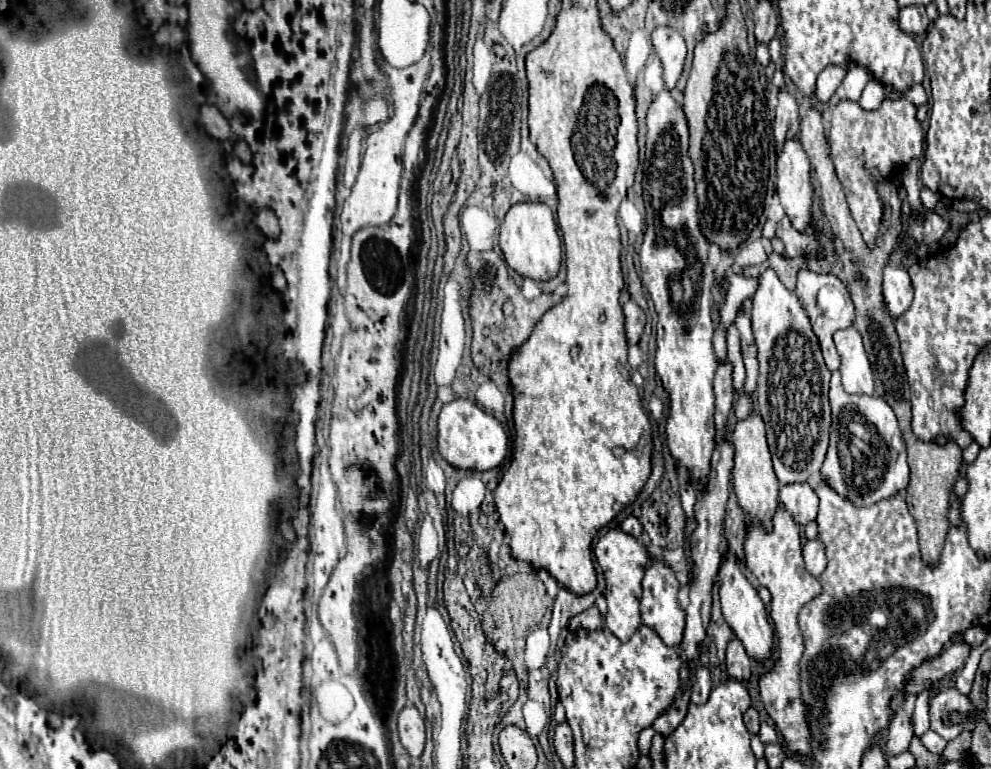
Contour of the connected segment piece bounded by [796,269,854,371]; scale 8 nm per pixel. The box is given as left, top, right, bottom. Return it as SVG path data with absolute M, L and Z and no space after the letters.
M798 269L796 295L800 297L804 309L806 309L808 317L810 317L812 329L814 329L818 341L820 341L822 355L824 355L824 361L826 361L828 369L838 371L840 357L836 353L832 335L838 329L848 329L852 325L852 321L854 321L854 305L852 305L852 299L850 299L850 293L848 293L846 285L832 273L814 273L810 269Z

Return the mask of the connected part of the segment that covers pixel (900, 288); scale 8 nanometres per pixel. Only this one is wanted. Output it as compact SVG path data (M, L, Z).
M886 265L884 267L884 301L892 317L902 315L912 305L912 281L906 269L900 265Z

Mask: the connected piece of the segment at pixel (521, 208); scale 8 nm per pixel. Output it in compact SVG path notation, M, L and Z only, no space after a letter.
M518 203L510 207L500 229L498 241L504 261L520 277L530 277L532 281L550 281L558 275L562 263L562 239L556 227L554 213L544 203Z

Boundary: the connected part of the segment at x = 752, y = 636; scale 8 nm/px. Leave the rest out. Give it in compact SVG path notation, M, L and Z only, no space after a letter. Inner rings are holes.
M724 557L720 563L720 575L722 575L722 587L720 587L720 603L722 603L722 615L726 623L732 627L734 635L744 643L746 653L758 661L766 663L772 657L774 651L774 629L770 625L766 607L762 599L758 597L756 589L750 585L750 581L744 577L744 573L738 567L738 561L734 557Z

